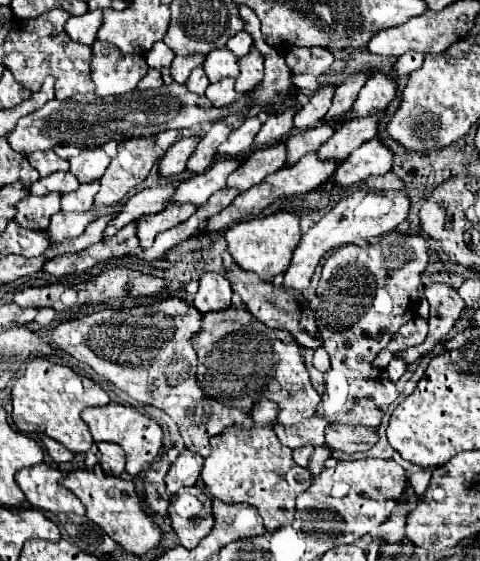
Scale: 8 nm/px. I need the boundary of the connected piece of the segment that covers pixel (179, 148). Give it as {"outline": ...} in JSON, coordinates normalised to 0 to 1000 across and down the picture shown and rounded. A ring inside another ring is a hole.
{"outline":[[[377,246],[331,282],[331,314],[369,314],[385,303],[390,282],[406,267],[415,246]]]}

